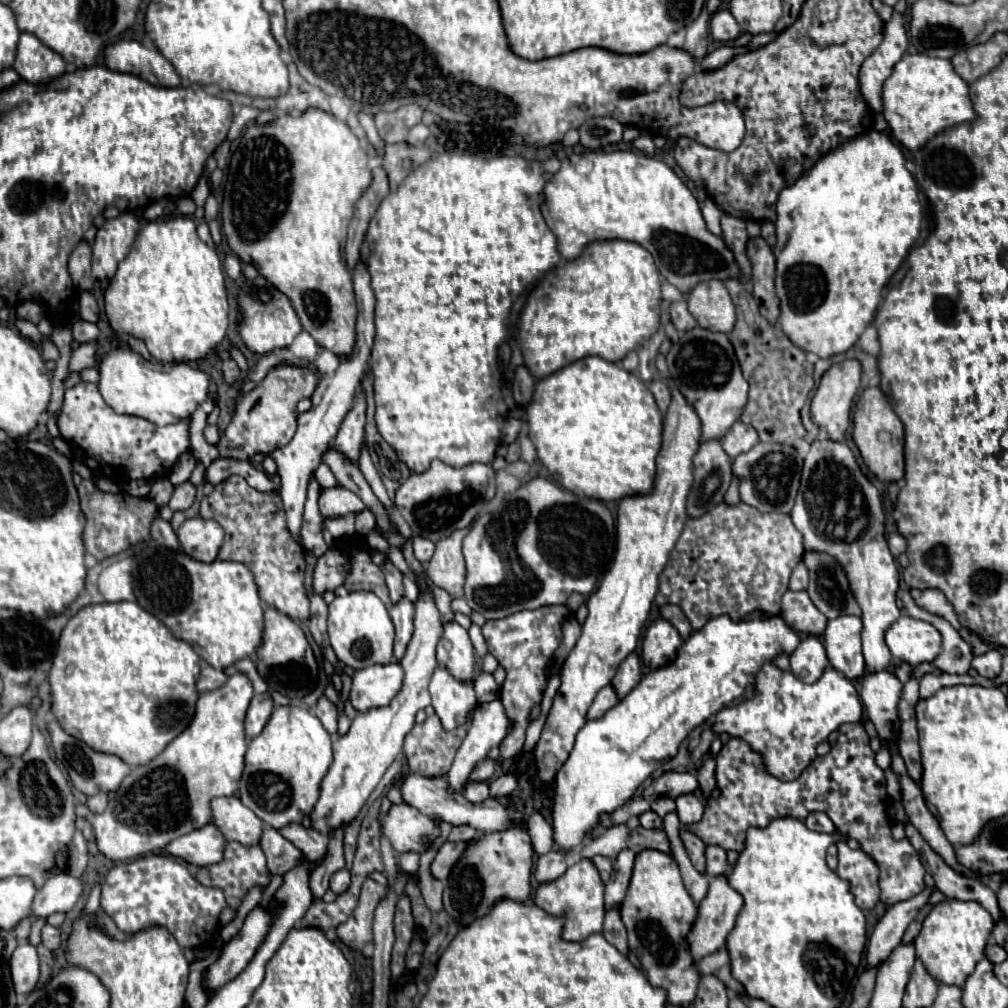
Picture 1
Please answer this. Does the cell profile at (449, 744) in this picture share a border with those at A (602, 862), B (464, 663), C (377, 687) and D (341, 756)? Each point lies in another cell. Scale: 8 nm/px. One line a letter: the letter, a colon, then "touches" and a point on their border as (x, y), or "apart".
A: apart
B: apart
C: apart
D: touches (404, 739)

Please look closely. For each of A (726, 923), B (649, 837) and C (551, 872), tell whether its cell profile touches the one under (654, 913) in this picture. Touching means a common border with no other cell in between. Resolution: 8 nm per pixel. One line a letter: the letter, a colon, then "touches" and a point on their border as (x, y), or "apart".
A: touches (687, 936)
B: touches (654, 849)
C: apart

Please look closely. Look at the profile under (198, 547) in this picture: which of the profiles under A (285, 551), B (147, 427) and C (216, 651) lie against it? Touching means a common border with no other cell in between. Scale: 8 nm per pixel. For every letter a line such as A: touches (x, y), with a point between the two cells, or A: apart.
A: touches (221, 527)
B: apart
C: touches (195, 558)

